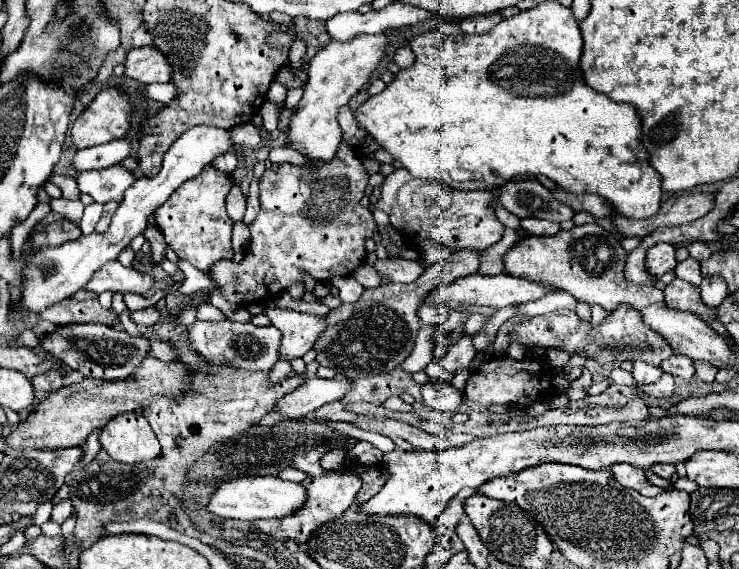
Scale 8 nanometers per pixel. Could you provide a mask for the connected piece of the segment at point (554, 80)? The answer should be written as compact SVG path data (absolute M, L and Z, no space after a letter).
M557 1L541 3L529 11L521 11L515 17L503 19L499 25L495 25L489 33L483 33L483 35L477 35L477 33L473 33L473 35L469 35L469 33L445 35L441 31L427 31L423 35L413 37L409 41L409 47L415 53L415 63L407 69L401 69L395 75L395 79L379 95L369 97L355 111L355 121L359 125L359 129L363 129L381 149L385 149L395 161L399 161L403 167L407 167L411 175L415 175L419 179L427 179L427 181L439 181L439 183L451 185L453 189L461 189L461 191L499 189L503 183L511 181L513 177L527 175L527 173L529 175L545 175L545 177L553 179L557 185L561 185L565 191L601 195L611 205L611 209L621 217L647 219L659 211L663 191L661 191L659 173L655 173L655 169L647 163L647 151L641 147L641 141L639 141L641 121L631 105L615 103L583 83L583 77L579 71L579 57L581 57L583 39L581 39L579 23L575 21L569 7L563 7Z

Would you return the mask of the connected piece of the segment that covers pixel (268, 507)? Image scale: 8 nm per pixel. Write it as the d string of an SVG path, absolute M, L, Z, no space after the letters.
M237 477L221 483L207 503L207 511L223 519L273 519L295 513L305 501L305 487L301 483L281 481L277 477Z

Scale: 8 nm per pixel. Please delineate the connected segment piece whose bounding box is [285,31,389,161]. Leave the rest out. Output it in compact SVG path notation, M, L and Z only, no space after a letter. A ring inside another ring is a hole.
M389 31L379 35L359 35L351 41L331 41L325 45L309 63L307 89L289 117L285 145L301 153L311 161L331 161L339 143L341 129L337 125L339 107L347 105L349 99L369 81L373 69L385 55L389 43Z

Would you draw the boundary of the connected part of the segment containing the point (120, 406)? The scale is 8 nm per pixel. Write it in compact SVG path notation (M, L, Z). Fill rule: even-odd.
M147 357L147 361L143 361L143 365L139 365L139 369L135 369L135 371L137 373L127 377L127 381L85 378L81 383L73 383L69 387L61 387L59 391L47 395L35 407L35 411L31 411L27 417L23 417L17 423L17 427L11 431L11 435L5 437L5 443L9 445L9 449L61 449L61 447L77 447L77 445L85 443L87 435L95 427L103 429L115 415L127 413L127 411L135 411L135 409L143 409L143 407L147 407L151 403L151 399L155 399L159 395L181 397L181 391L189 383L189 371L181 363L161 363L161 361L153 359L153 357Z

